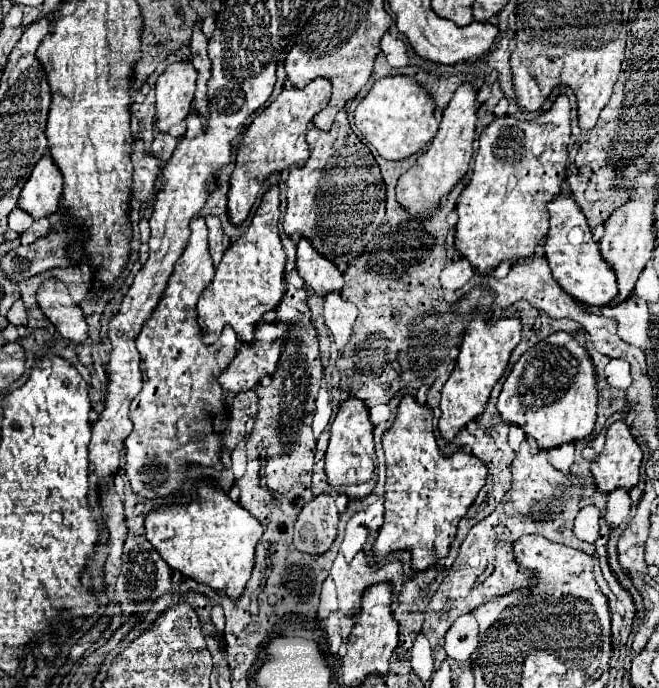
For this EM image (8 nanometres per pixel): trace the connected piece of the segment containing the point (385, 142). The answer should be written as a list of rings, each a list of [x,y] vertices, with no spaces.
[[[387,76],[373,84],[369,94],[355,108],[355,126],[369,144],[387,160],[405,160],[423,150],[437,134],[433,98],[413,78]]]

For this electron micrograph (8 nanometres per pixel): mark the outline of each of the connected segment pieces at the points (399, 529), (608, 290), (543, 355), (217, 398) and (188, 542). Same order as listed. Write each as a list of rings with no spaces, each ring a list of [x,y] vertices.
[[[411,396],[401,400],[395,424],[385,432],[383,452],[387,462],[385,522],[373,546],[373,558],[381,562],[391,552],[407,550],[411,554],[411,570],[423,572],[449,554],[459,520],[485,486],[487,466],[465,450],[443,458],[433,434],[431,410]]]
[[[557,196],[547,204],[549,210],[549,234],[545,240],[545,258],[549,262],[551,274],[557,280],[557,284],[575,300],[591,304],[591,306],[607,306],[611,298],[617,296],[617,280],[615,272],[611,272],[609,264],[603,260],[599,252],[599,244],[591,236],[591,228],[575,204],[571,196]]]
[[[555,332],[535,344],[507,376],[497,410],[503,422],[523,428],[525,436],[533,438],[541,450],[585,440],[597,418],[597,386],[589,352],[567,332]]]
[[[195,218],[191,220],[191,238],[181,258],[175,262],[167,290],[137,338],[145,386],[131,402],[129,410],[133,432],[125,440],[125,474],[131,490],[143,500],[183,494],[189,464],[223,470],[223,440],[215,438],[221,438],[227,428],[235,394],[225,392],[217,376],[235,358],[239,340],[235,340],[231,328],[225,328],[223,336],[219,336],[213,346],[205,346],[199,336],[195,306],[201,292],[213,282],[213,272],[205,220]]]
[[[199,486],[199,498],[187,506],[171,506],[157,512],[151,512],[145,518],[145,530],[147,540],[153,544],[153,548],[159,552],[159,556],[169,564],[169,568],[181,572],[181,576],[187,576],[195,582],[207,584],[215,592],[225,592],[233,602],[241,598],[245,584],[251,576],[253,564],[255,564],[255,544],[263,534],[261,524],[237,502],[233,502],[223,490],[215,490],[213,486]]]

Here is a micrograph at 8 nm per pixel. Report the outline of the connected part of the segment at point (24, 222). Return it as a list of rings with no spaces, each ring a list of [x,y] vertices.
[[[15,208],[15,210],[9,214],[9,228],[15,230],[17,234],[23,234],[31,224],[33,224],[31,216],[27,216],[27,212],[23,212],[21,208]]]

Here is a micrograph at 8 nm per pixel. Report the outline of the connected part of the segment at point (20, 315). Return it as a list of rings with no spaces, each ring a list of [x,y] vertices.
[[[17,300],[17,302],[11,306],[11,310],[9,310],[9,314],[7,314],[7,320],[9,320],[9,324],[13,324],[13,326],[27,326],[27,312],[25,312],[25,306],[23,306],[21,300]]]

